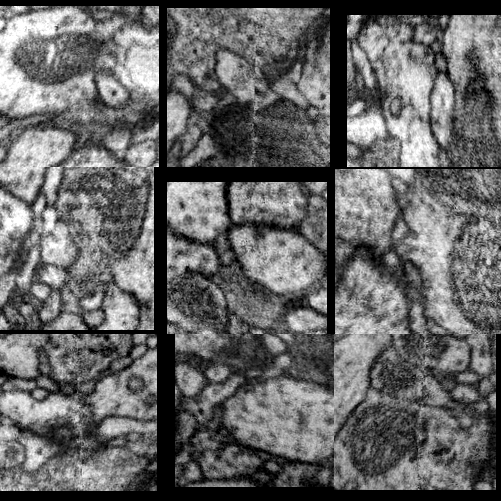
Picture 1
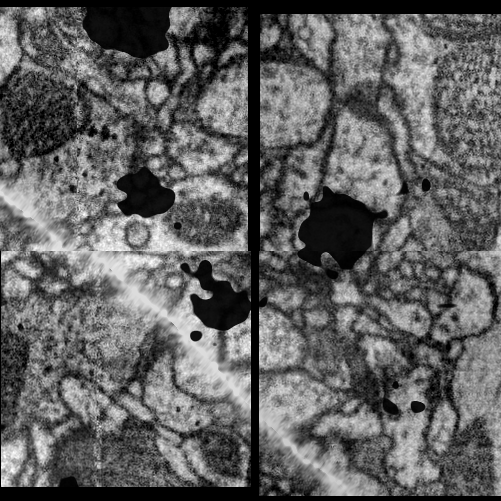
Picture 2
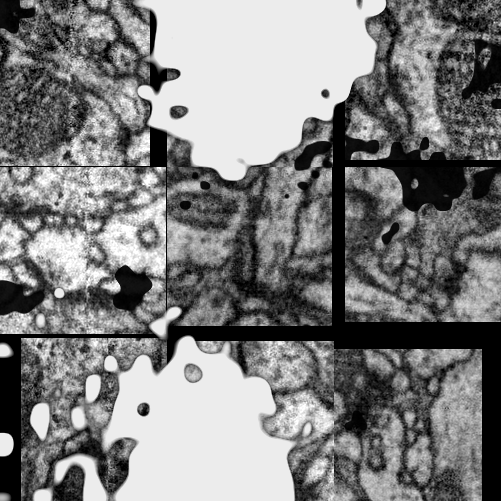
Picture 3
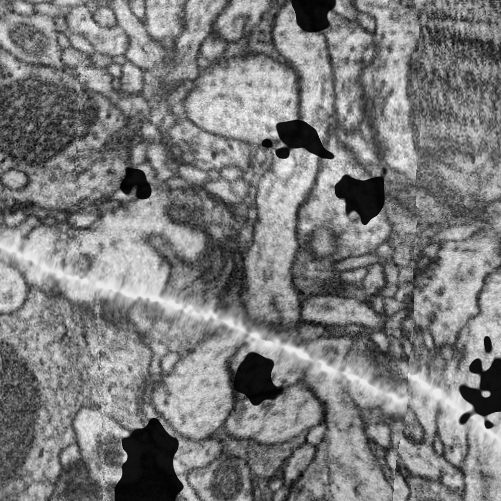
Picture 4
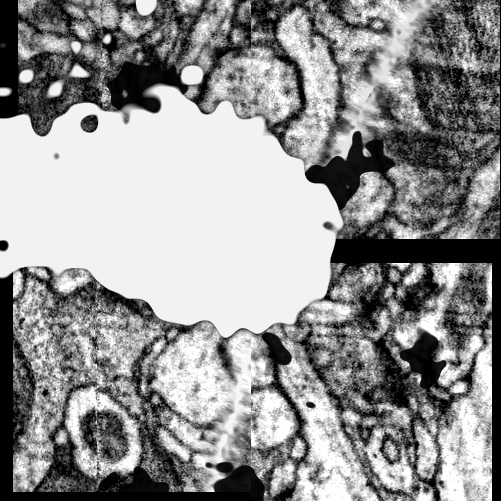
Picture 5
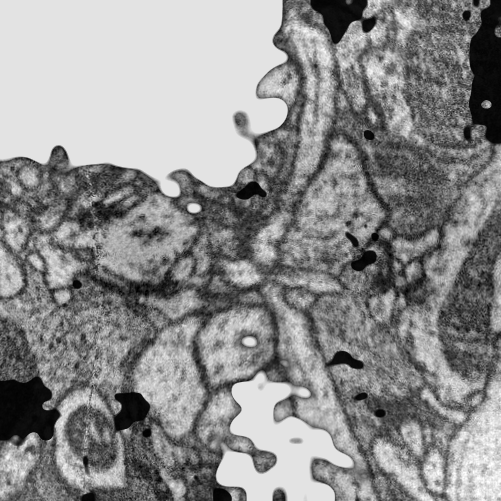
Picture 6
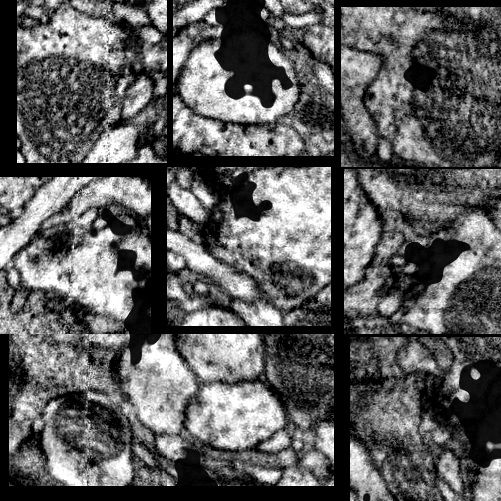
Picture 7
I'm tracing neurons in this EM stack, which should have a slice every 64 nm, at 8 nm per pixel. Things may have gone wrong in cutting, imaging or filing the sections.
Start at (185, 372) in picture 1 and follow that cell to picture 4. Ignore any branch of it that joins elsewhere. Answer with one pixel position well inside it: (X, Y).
(146, 53)

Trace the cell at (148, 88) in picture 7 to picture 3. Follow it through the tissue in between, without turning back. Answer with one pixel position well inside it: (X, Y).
(121, 55)

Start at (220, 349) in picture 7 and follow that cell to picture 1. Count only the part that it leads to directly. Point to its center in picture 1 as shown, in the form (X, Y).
(266, 191)

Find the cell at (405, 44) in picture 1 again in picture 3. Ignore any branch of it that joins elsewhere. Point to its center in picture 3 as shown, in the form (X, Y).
(383, 488)

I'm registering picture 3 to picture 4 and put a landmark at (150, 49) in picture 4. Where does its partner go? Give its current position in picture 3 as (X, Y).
(142, 37)

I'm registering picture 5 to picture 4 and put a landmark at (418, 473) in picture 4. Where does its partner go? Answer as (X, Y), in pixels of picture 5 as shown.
(396, 493)

